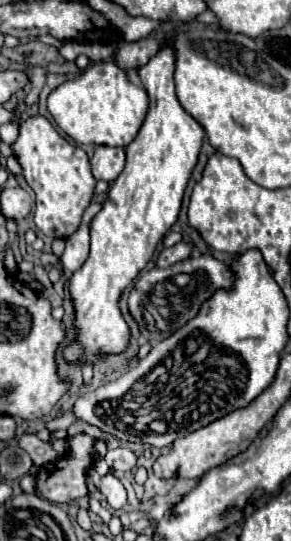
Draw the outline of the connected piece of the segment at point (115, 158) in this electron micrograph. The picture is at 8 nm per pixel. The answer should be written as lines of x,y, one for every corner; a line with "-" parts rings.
99,145
95,147
93,155
93,177
95,179
105,179
105,181
115,181
119,173
125,167
125,149
123,147
109,147
109,145

